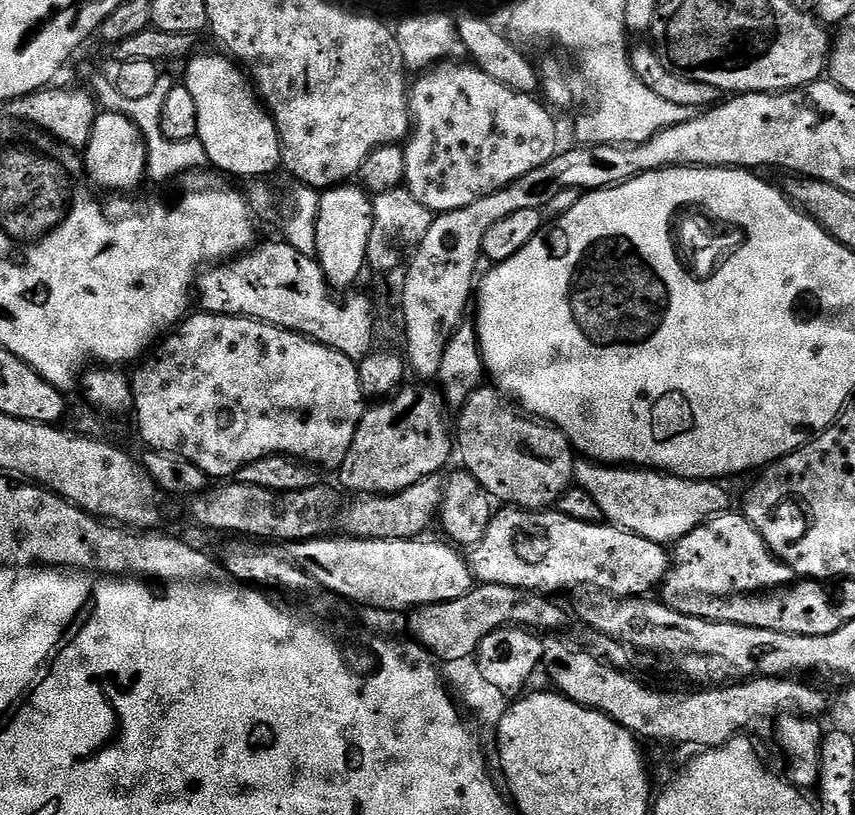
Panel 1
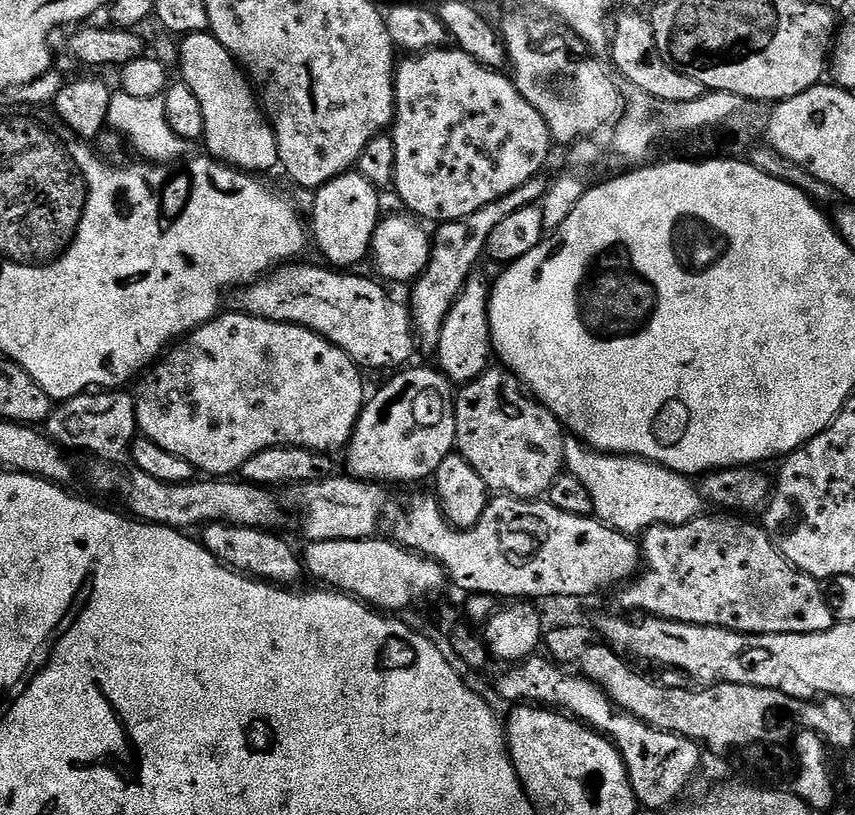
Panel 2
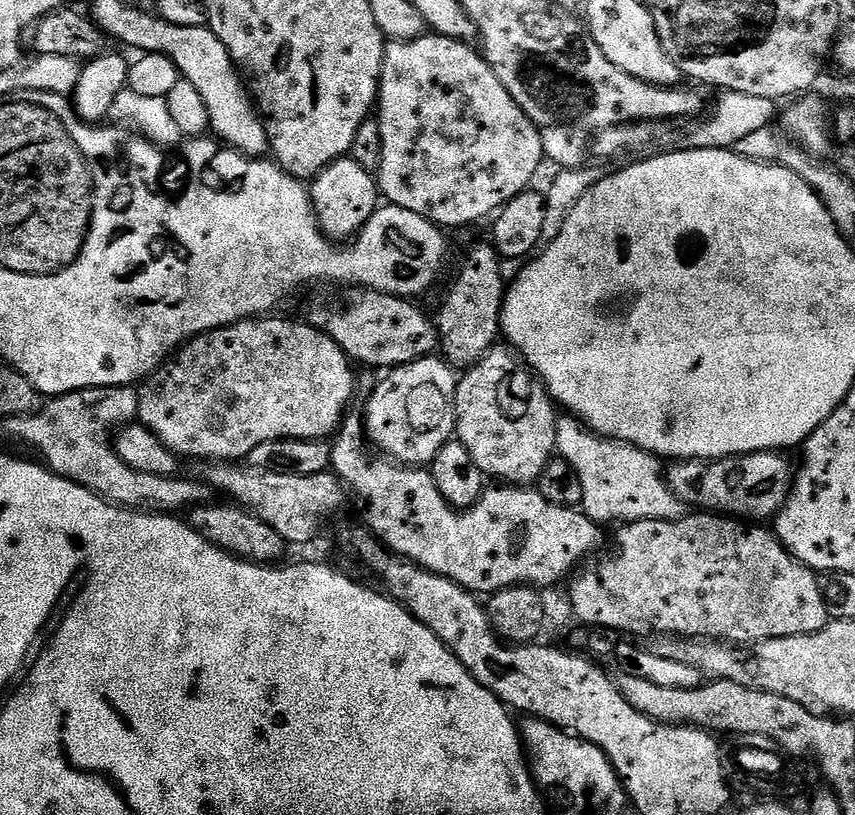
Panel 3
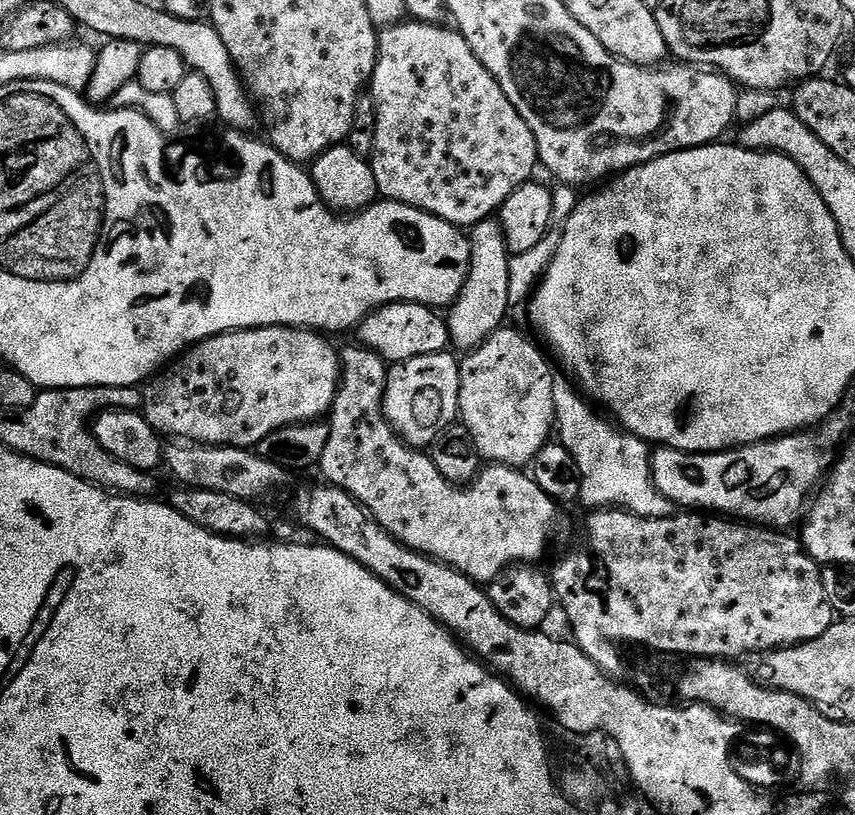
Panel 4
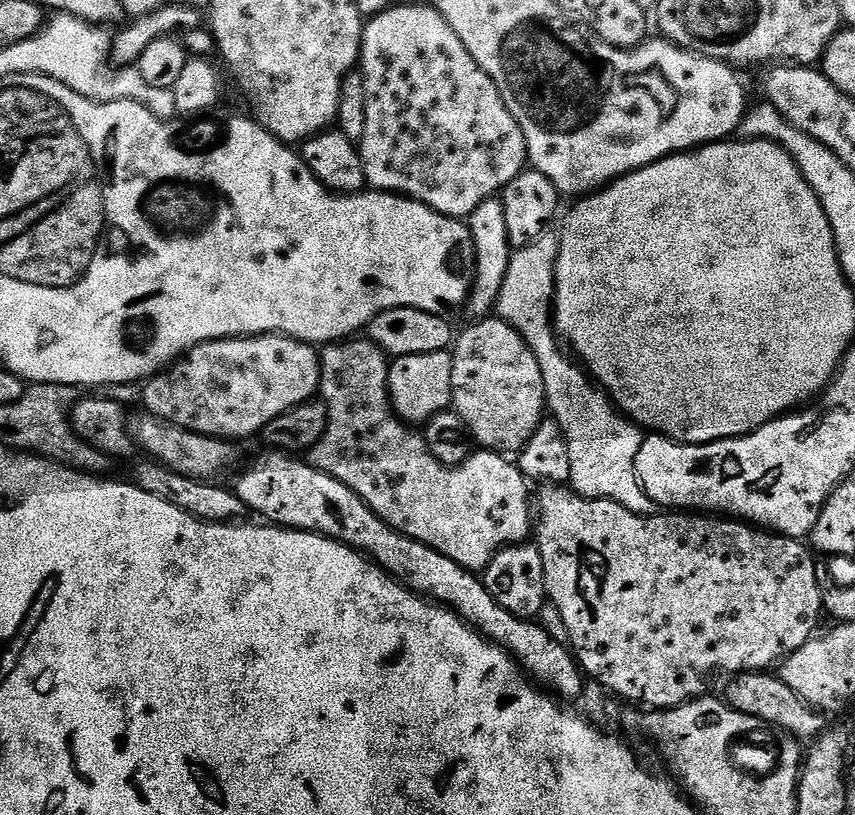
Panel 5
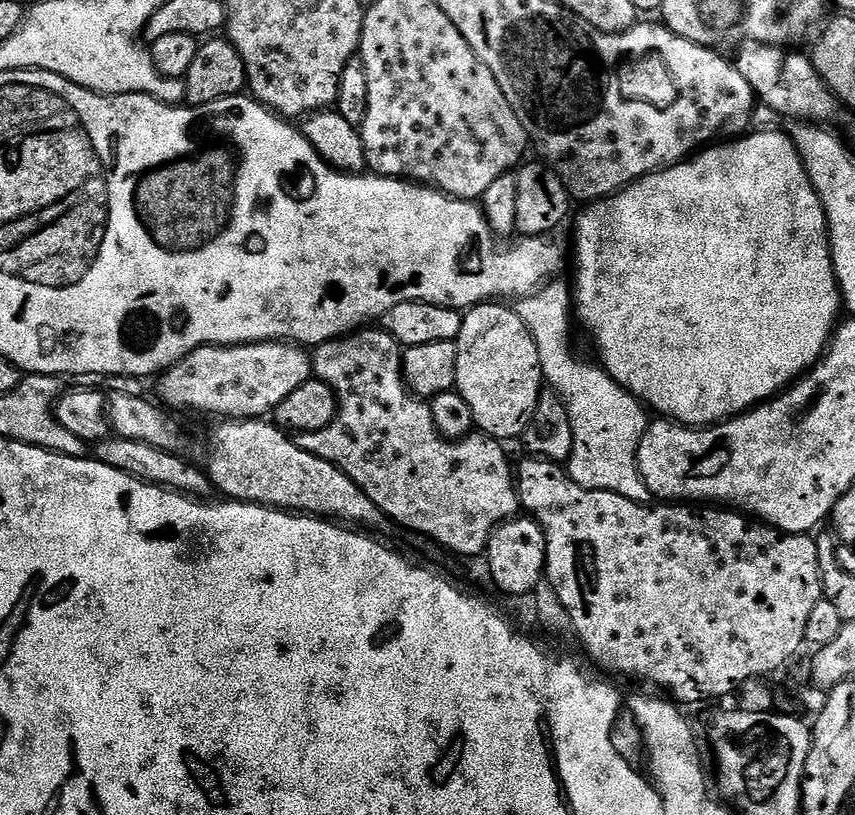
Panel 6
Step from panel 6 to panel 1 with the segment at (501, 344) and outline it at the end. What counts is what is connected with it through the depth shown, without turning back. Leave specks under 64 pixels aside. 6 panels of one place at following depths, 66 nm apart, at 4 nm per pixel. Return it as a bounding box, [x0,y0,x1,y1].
[454,388,577,512]

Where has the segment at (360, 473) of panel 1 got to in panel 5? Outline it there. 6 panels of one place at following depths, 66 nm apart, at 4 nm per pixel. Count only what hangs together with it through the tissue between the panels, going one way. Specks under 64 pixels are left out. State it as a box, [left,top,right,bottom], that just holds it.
[388,351,452,426]

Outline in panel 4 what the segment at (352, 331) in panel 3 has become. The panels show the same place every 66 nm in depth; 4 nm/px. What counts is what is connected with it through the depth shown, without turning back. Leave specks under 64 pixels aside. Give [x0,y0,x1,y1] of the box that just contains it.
[358,304,449,365]

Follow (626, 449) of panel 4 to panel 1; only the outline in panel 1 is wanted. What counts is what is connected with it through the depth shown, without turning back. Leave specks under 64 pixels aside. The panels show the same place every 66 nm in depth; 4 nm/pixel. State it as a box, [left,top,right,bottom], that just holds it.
[574,458,730,546]

